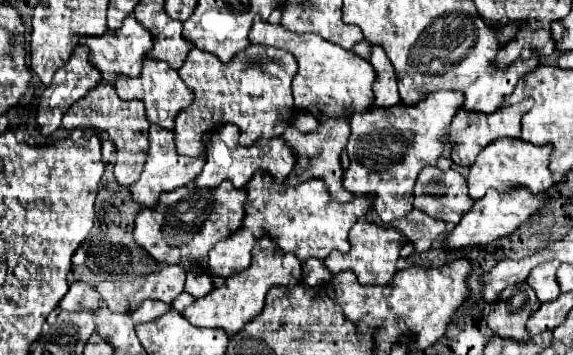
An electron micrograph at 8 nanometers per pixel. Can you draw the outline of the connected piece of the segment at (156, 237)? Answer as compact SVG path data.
M142 208L136 216L134 240L152 258L166 262L168 244L164 242L164 214L154 208Z

